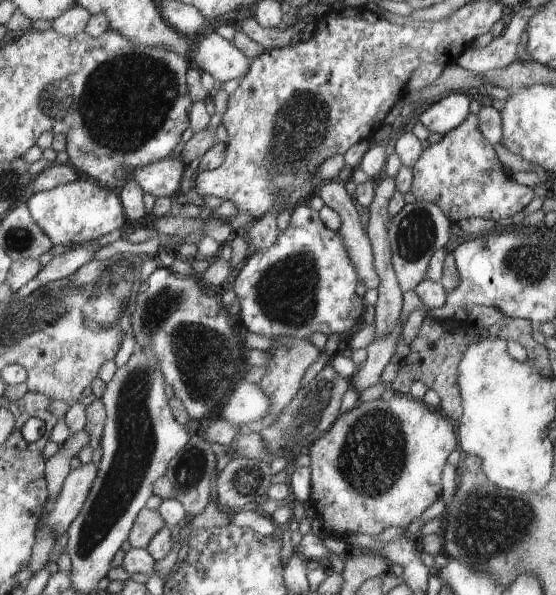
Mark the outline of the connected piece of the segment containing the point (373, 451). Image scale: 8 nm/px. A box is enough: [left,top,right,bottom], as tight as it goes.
[308,394,459,538]

